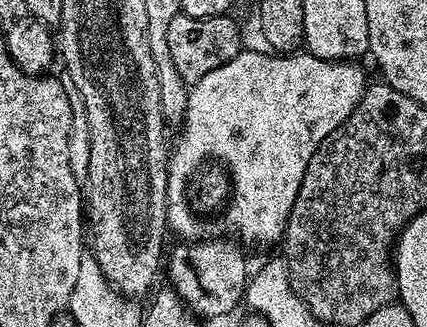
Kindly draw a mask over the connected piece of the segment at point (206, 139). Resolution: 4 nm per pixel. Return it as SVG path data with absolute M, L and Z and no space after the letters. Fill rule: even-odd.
M242 49L227 64L192 83L183 119L185 131L174 146L172 143L167 158L169 175L165 193L168 229L186 243L221 240L226 236L240 240L246 247L280 243L311 156L351 116L365 95L367 79L352 61L329 62L308 52L293 52L288 56L265 54Z

